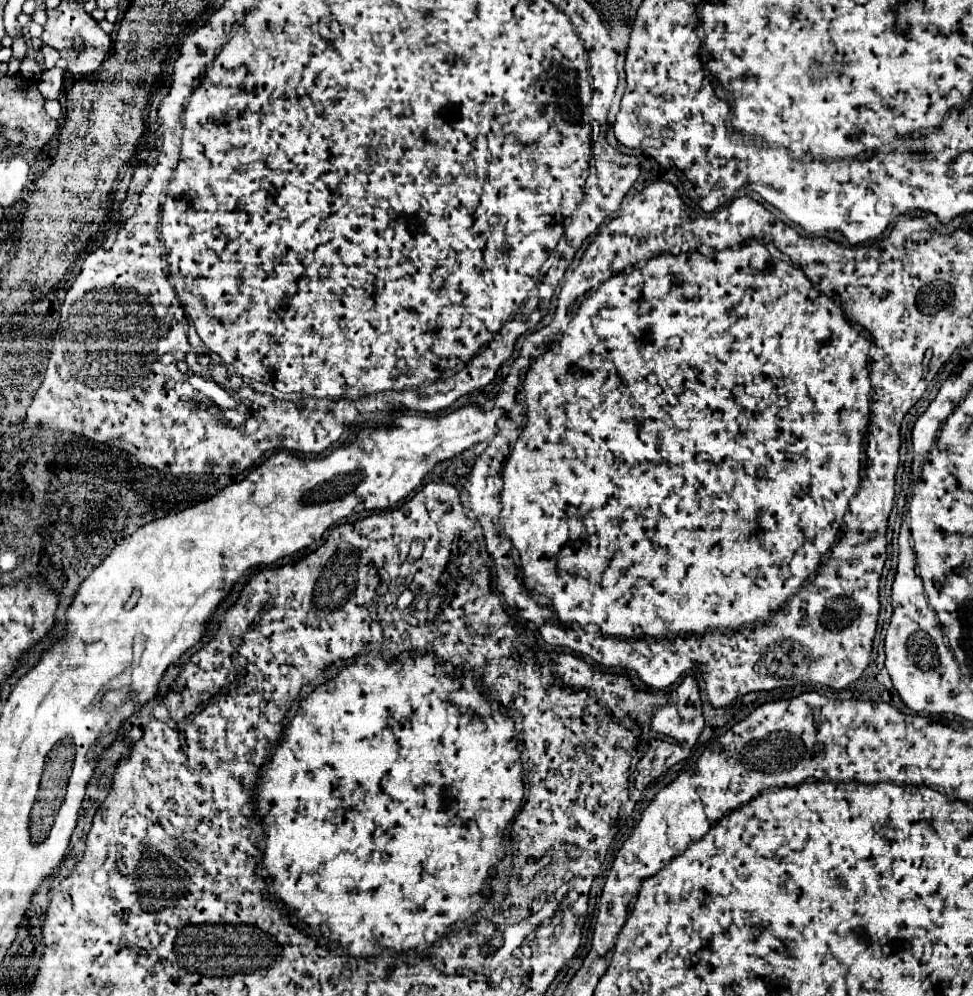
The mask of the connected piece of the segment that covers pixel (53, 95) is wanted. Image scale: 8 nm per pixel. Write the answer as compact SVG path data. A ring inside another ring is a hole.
M52 67L52 69L44 71L38 79L38 89L40 89L44 99L56 101L62 93L62 87L64 87L64 71L58 69L58 67Z

